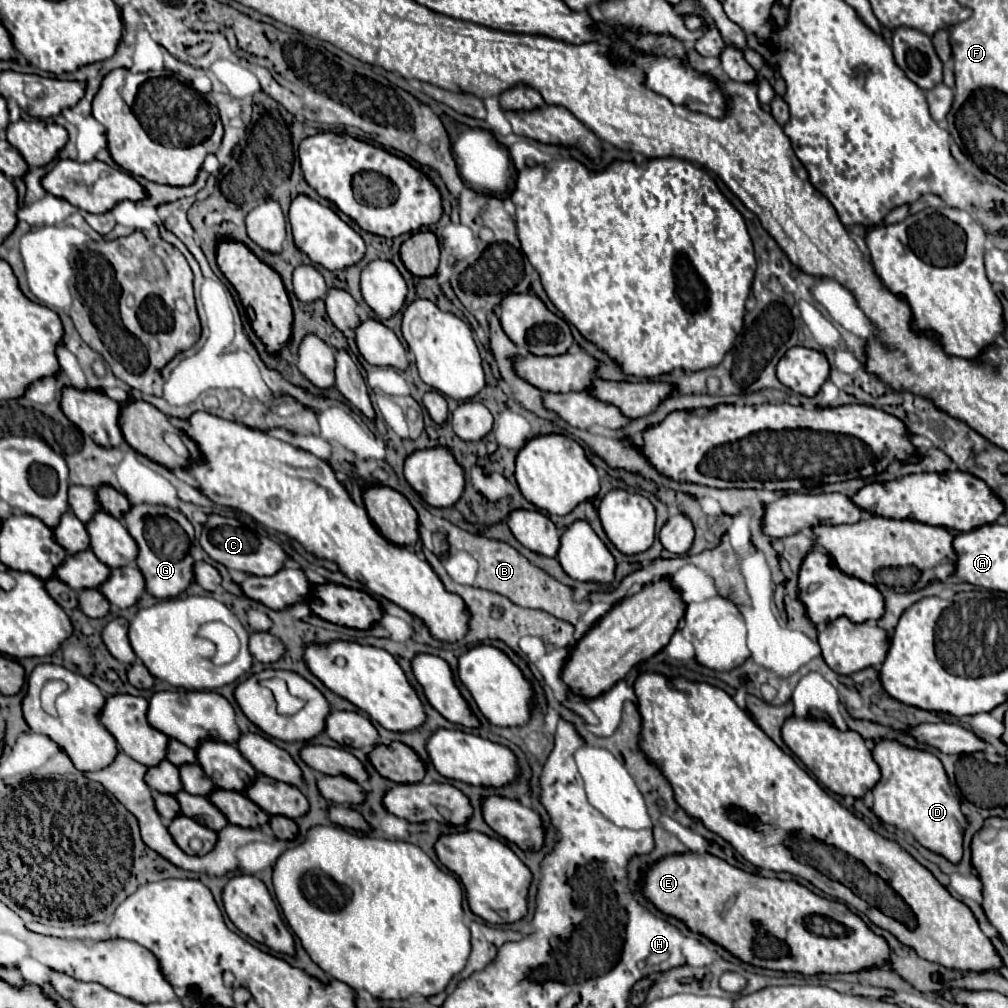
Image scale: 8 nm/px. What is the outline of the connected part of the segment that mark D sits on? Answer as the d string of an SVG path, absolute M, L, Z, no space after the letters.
M880 740L874 746L872 756L882 772L880 782L872 790L872 812L882 822L910 832L930 852L944 856L952 864L958 864L964 852L962 844L968 822L960 810L958 796L954 796L950 788L942 762L926 750L906 748L894 740Z

